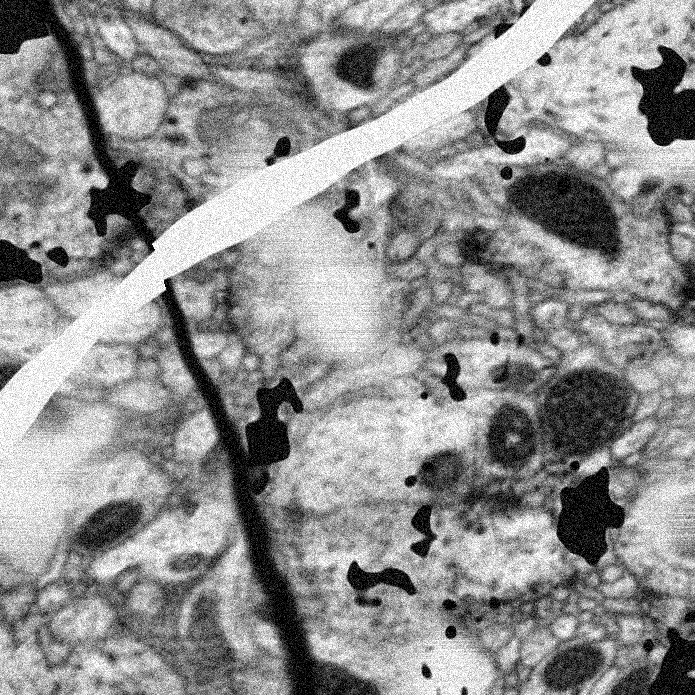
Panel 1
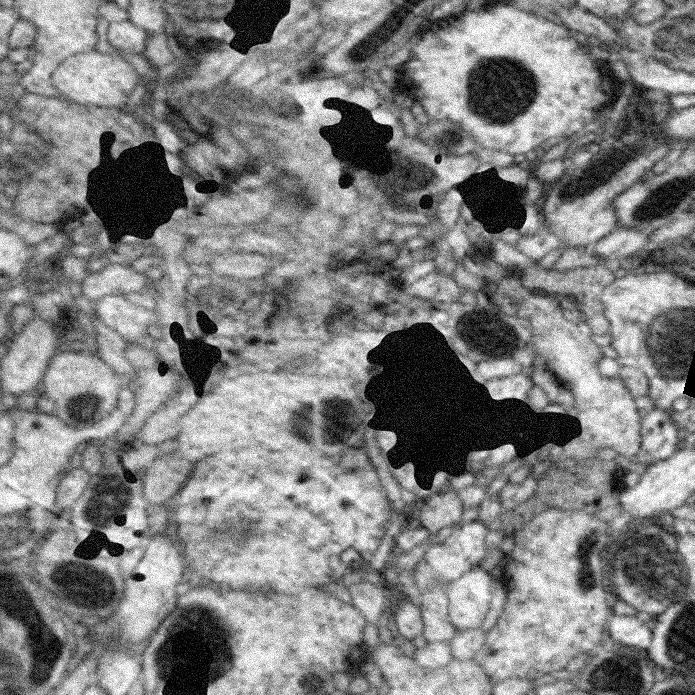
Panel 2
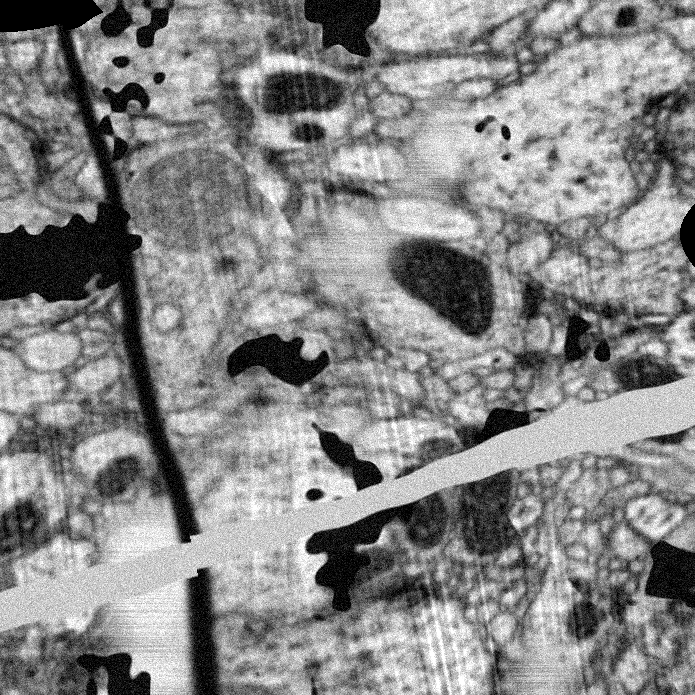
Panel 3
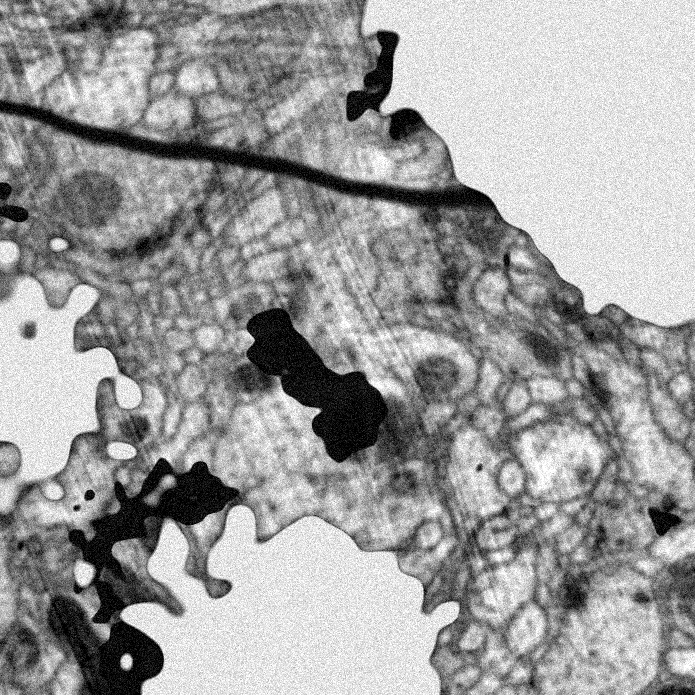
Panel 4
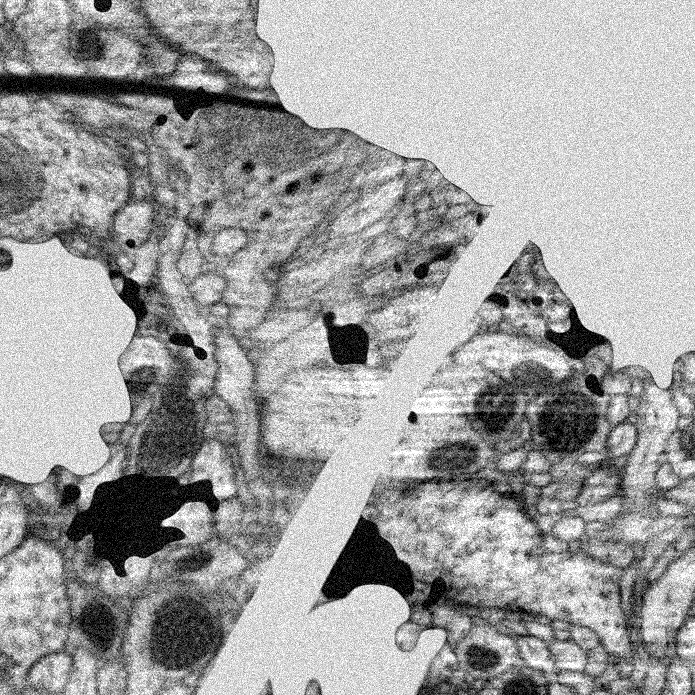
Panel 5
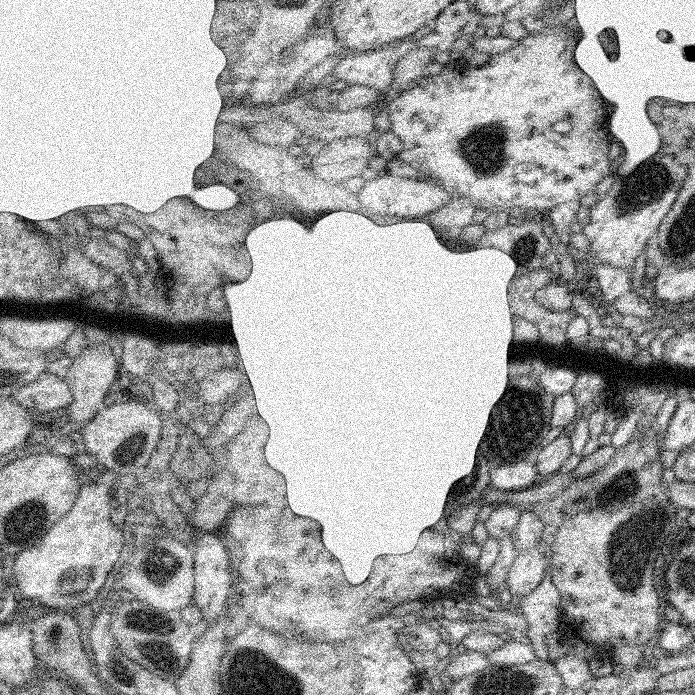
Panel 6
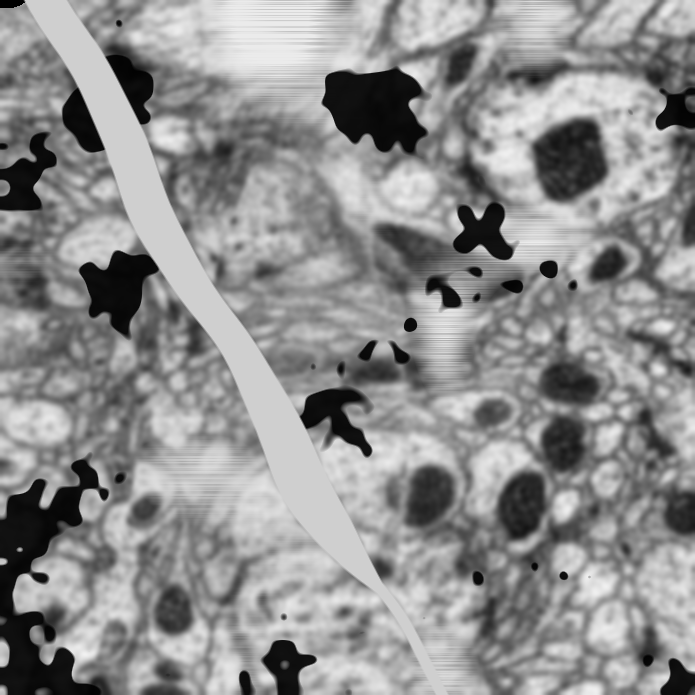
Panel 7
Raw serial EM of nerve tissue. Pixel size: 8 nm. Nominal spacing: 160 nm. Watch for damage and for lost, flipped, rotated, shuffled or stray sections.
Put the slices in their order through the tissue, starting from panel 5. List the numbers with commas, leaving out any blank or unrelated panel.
5, 3, 1, 6, 7, 2, 4

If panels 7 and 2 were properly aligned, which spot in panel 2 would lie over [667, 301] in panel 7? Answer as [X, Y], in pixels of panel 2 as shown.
[564, 235]

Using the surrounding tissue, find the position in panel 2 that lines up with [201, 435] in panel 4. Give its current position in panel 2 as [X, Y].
[155, 417]

